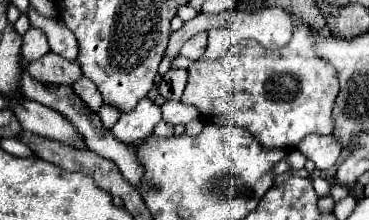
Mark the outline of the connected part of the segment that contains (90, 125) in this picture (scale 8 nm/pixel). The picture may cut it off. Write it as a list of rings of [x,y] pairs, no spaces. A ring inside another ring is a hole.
[[[20,64],[20,94],[26,96],[26,98],[30,98],[30,100],[36,100],[36,102],[40,102],[40,104],[44,104],[44,106],[48,106],[48,108],[52,108],[52,110],[56,110],[56,112],[60,112],[62,116],[66,116],[66,118],[72,122],[72,126],[84,136],[86,146],[88,146],[90,150],[94,150],[96,154],[100,154],[102,158],[114,160],[114,162],[118,164],[118,168],[122,170],[122,174],[126,176],[126,180],[132,182],[134,188],[138,188],[138,184],[142,182],[142,168],[140,168],[140,164],[136,162],[134,148],[130,148],[130,146],[122,144],[120,140],[116,140],[116,138],[112,136],[112,132],[110,132],[108,128],[104,128],[100,116],[98,116],[96,112],[90,112],[90,108],[86,108],[86,106],[82,104],[82,100],[74,94],[72,86],[40,84],[40,82],[36,82],[36,80],[30,78],[30,74],[26,72],[26,64]]]

